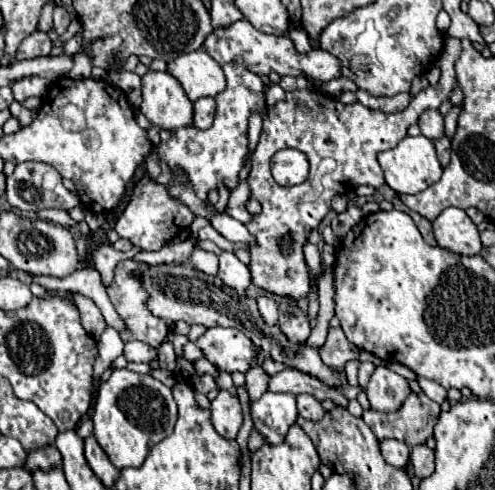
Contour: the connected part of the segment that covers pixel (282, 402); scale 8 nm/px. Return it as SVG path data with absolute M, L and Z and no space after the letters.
M265 392L261 400L251 404L253 424L269 444L281 444L289 426L295 424L297 416L297 396L289 392Z

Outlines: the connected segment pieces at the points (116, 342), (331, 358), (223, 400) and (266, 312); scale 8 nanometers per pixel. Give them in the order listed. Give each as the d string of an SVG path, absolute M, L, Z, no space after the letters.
M105 326L103 334L97 340L97 346L99 346L99 358L95 362L97 368L93 370L93 378L99 378L107 370L109 362L123 354L123 342L119 338L119 332L111 326Z
M329 328L327 342L321 346L321 358L325 360L325 364L329 364L331 368L343 368L347 360L357 356L359 356L359 348L355 348L345 340L341 328Z
M221 390L219 396L211 402L211 422L217 434L221 434L227 440L235 440L241 424L243 424L243 414L241 414L241 404L235 396L229 392Z
M263 294L257 298L257 304L259 304L259 312L261 316L265 318L267 324L277 324L277 306L275 306L275 300L271 294Z

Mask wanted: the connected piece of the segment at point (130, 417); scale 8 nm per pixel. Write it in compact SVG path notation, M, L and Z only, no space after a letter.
M127 368L115 370L111 378L99 386L99 394L93 408L95 438L105 450L109 460L121 468L139 468L149 454L149 450L173 432L177 420L177 404L171 396L171 388L163 382L147 376L135 374Z

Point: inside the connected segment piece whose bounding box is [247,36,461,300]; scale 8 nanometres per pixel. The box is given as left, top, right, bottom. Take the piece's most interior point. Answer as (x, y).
(347, 139)

